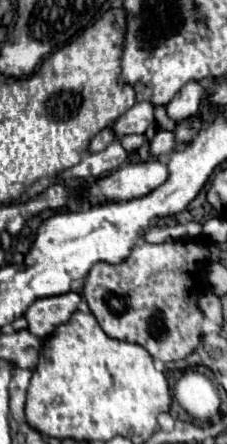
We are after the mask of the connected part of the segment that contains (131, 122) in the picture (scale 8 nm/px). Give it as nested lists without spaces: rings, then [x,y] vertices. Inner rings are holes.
[[[137,101],[125,115],[121,115],[113,123],[113,131],[119,137],[129,135],[129,133],[145,133],[153,123],[155,123],[155,119],[153,119],[151,101]]]

